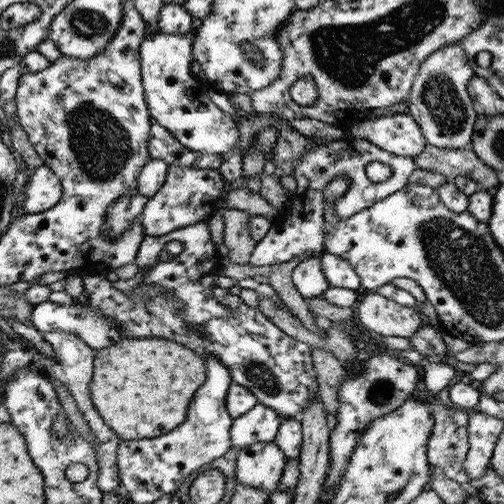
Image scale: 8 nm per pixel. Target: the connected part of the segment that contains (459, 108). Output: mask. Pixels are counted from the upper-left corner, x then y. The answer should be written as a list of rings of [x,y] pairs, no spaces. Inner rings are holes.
[[[459,41],[439,48],[422,63],[409,94],[408,113],[420,126],[428,145],[450,149],[471,147],[477,115],[467,89],[472,75],[474,71],[459,48]]]

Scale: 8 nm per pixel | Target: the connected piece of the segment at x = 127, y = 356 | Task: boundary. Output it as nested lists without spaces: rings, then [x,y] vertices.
[[[125,338],[95,353],[90,399],[98,415],[123,440],[156,438],[186,420],[188,402],[206,380],[207,366],[192,350],[162,338]]]

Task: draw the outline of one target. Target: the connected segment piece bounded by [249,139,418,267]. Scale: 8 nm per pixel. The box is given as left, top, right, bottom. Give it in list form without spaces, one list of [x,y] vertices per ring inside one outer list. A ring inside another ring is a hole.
[[[353,139],[349,142],[337,140],[309,148],[295,164],[293,177],[296,179],[297,188],[289,192],[285,204],[280,213],[273,220],[266,236],[255,244],[251,252],[249,265],[268,266],[274,263],[283,263],[294,257],[308,255],[320,257],[325,252],[325,234],[329,231],[329,224],[325,220],[325,188],[335,176],[347,176],[351,180],[349,189],[336,202],[333,202],[334,210],[338,218],[344,220],[360,213],[361,210],[369,209],[375,202],[402,191],[409,184],[408,179],[417,168],[414,159],[396,156],[382,150],[379,146],[365,140]],[[368,162],[384,162],[394,172],[384,182],[370,182],[366,176],[366,164]]]

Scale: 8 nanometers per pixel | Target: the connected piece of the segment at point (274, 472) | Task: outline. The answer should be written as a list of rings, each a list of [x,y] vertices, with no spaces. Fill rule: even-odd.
[[[275,441],[259,442],[240,448],[235,480],[272,494],[286,470],[286,456]]]

